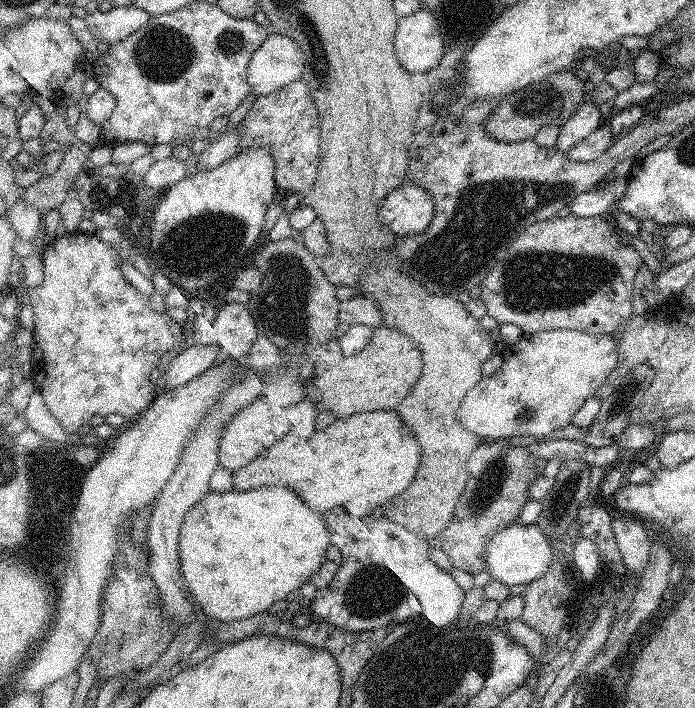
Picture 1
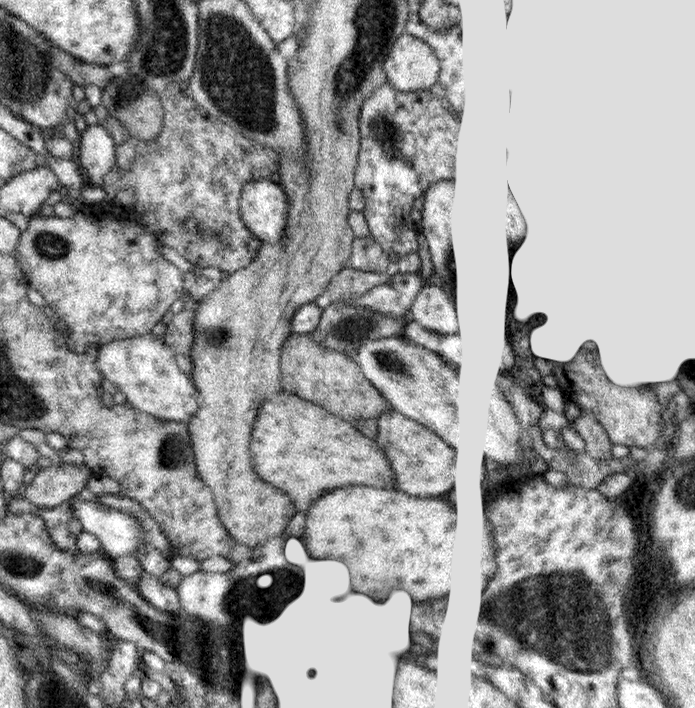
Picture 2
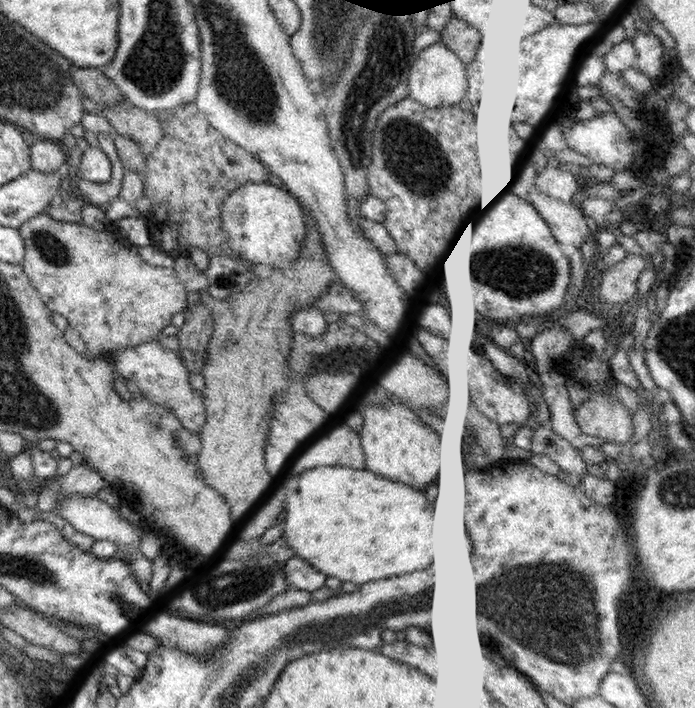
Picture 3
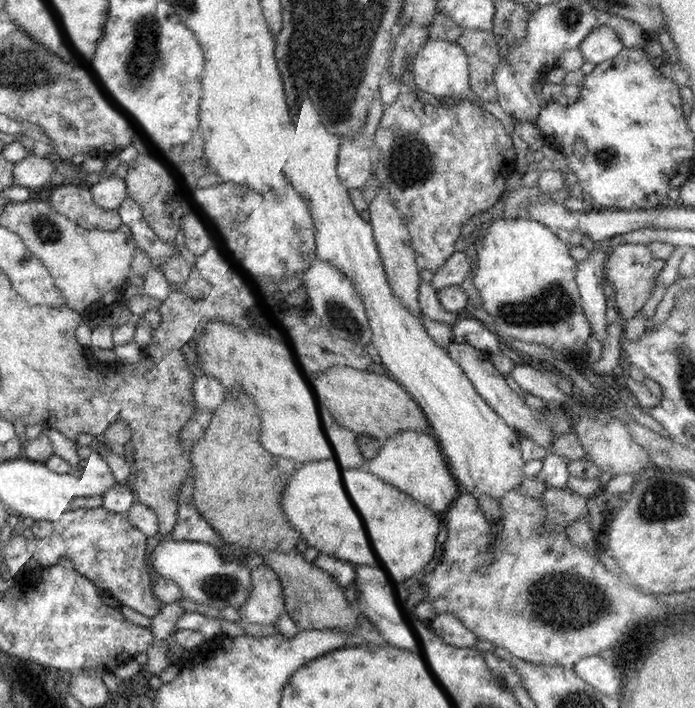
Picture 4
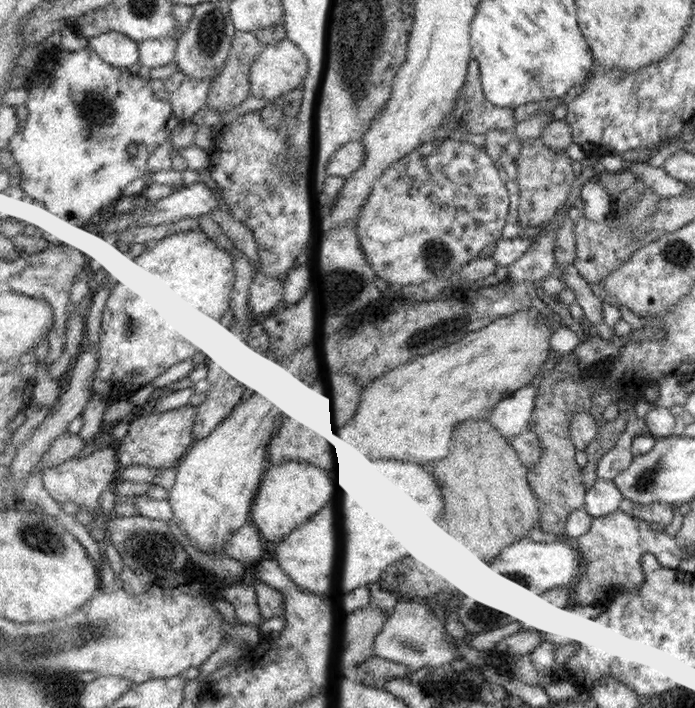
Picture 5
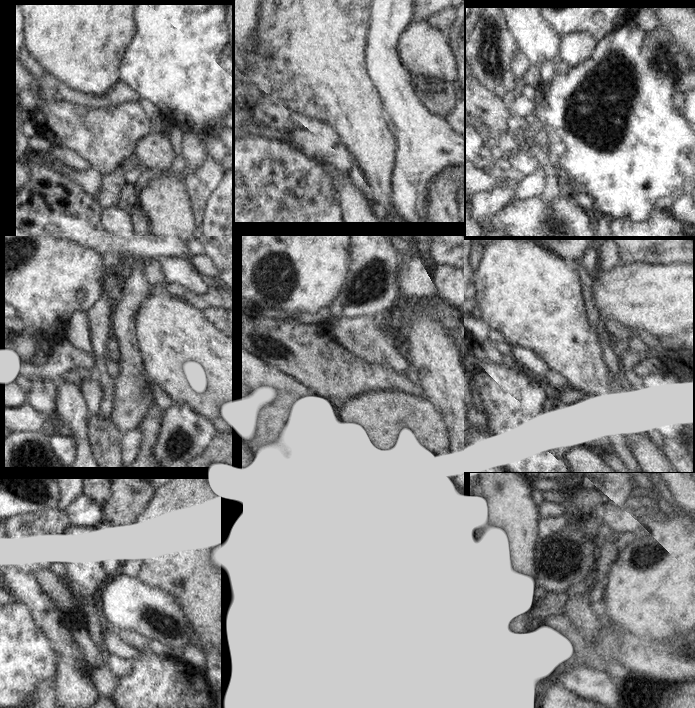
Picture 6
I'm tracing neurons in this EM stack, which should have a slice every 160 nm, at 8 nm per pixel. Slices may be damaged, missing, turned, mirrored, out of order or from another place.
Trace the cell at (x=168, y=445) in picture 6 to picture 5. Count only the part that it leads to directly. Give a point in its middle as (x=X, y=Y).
(x=510, y=417)

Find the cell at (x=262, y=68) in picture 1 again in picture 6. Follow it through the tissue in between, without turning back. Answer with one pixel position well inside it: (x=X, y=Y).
(x=424, y=51)

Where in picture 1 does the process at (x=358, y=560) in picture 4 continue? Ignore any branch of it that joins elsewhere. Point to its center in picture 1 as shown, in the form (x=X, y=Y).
(x=240, y=551)

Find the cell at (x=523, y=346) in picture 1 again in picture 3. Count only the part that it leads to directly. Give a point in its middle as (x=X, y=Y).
(x=161, y=374)

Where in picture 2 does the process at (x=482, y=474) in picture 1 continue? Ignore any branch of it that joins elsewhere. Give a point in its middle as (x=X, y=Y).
(x=2, y=359)

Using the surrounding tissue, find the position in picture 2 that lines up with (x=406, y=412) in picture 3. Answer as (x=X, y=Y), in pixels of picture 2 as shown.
(x=422, y=431)

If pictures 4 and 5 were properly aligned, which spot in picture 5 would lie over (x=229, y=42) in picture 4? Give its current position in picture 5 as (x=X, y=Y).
(x=449, y=7)

